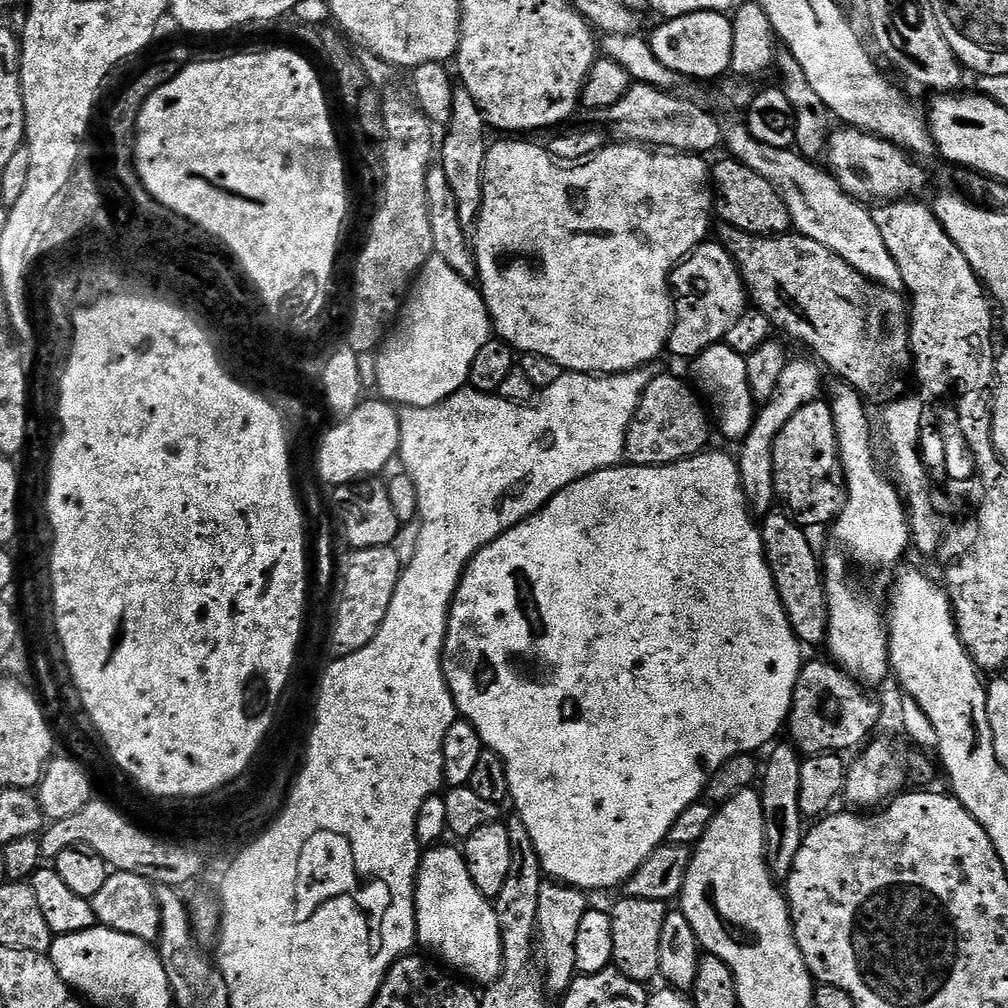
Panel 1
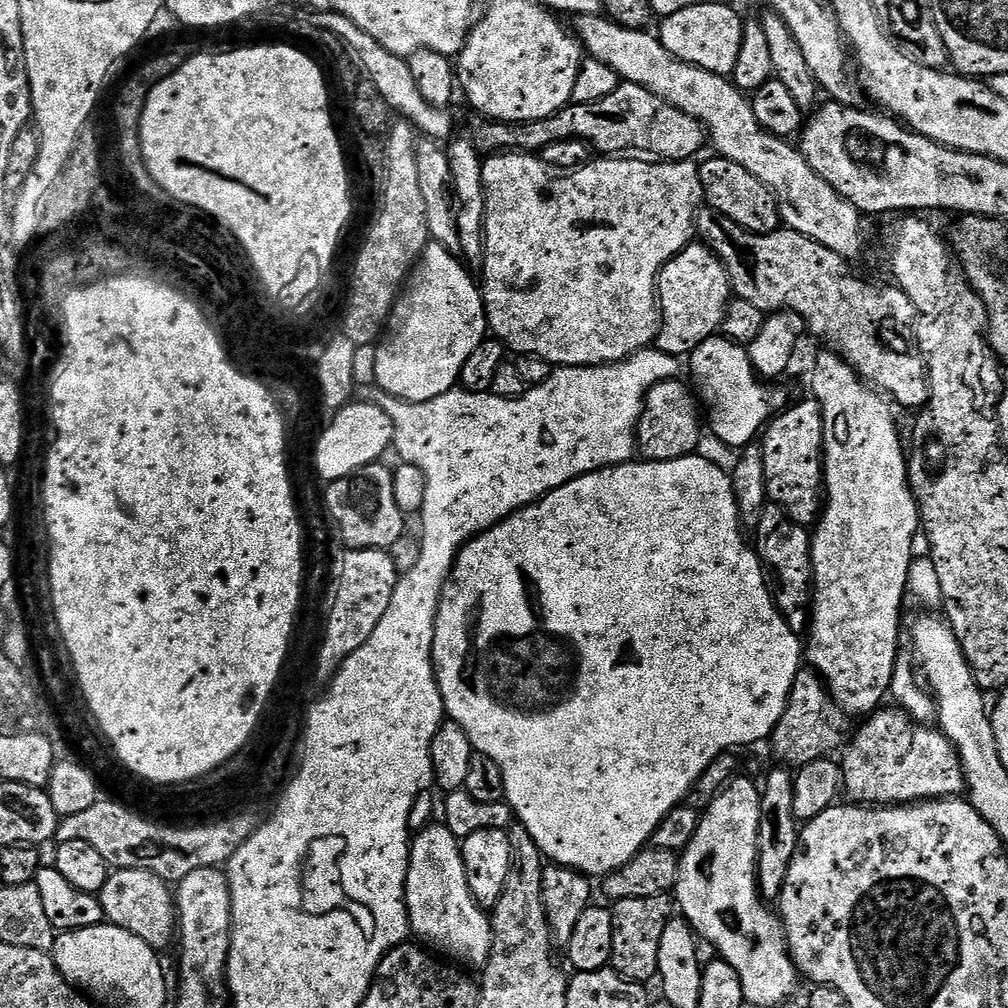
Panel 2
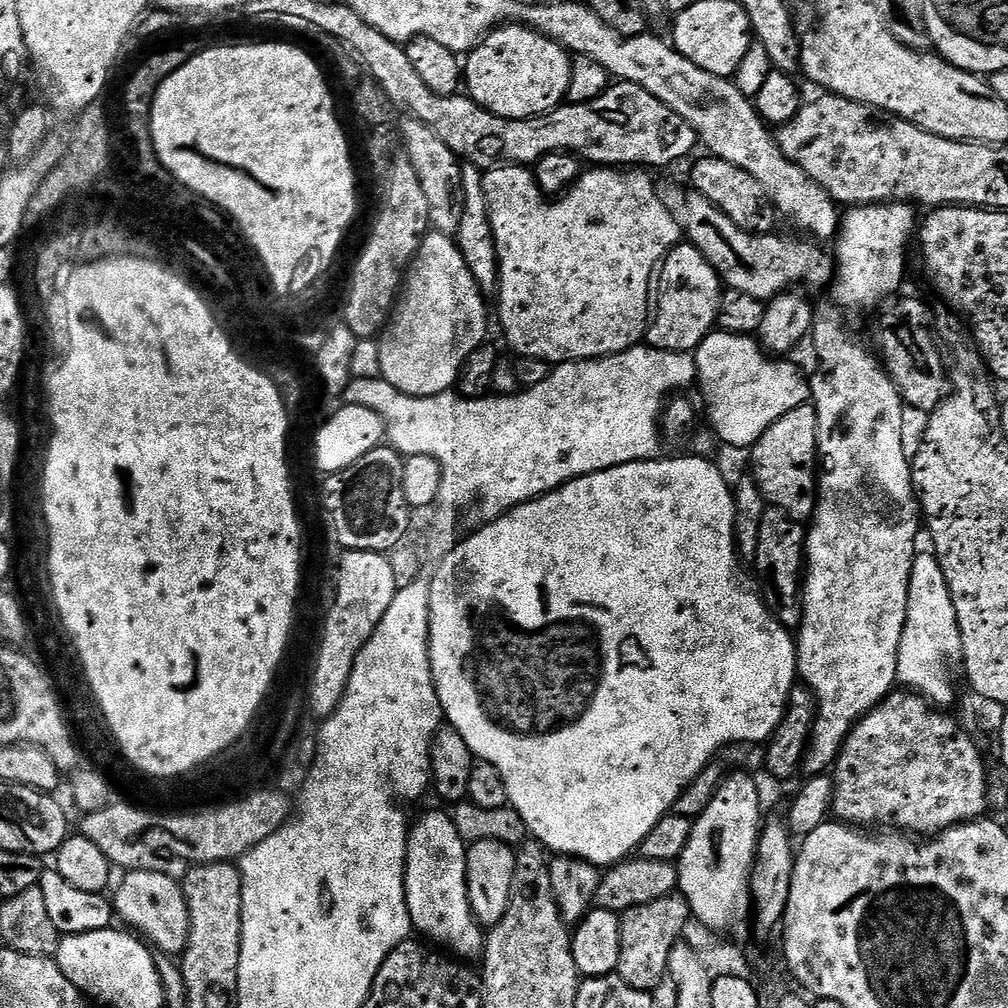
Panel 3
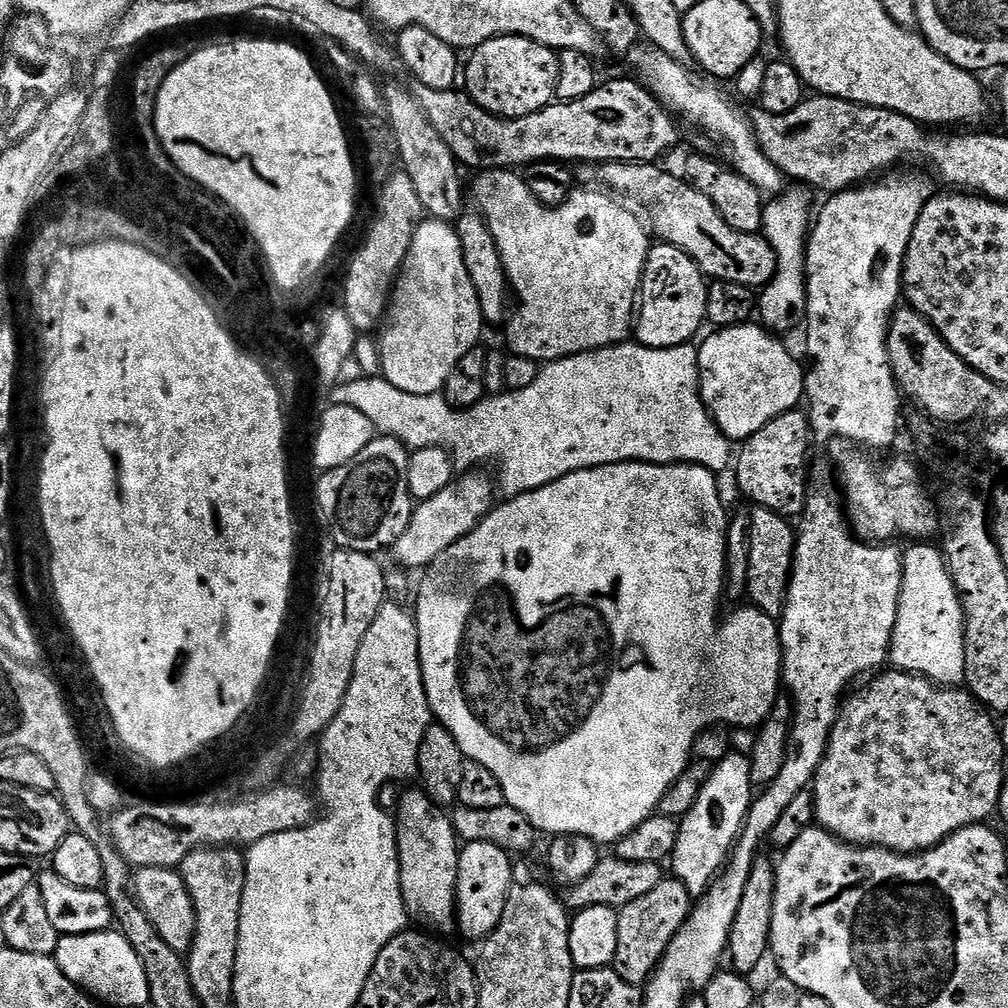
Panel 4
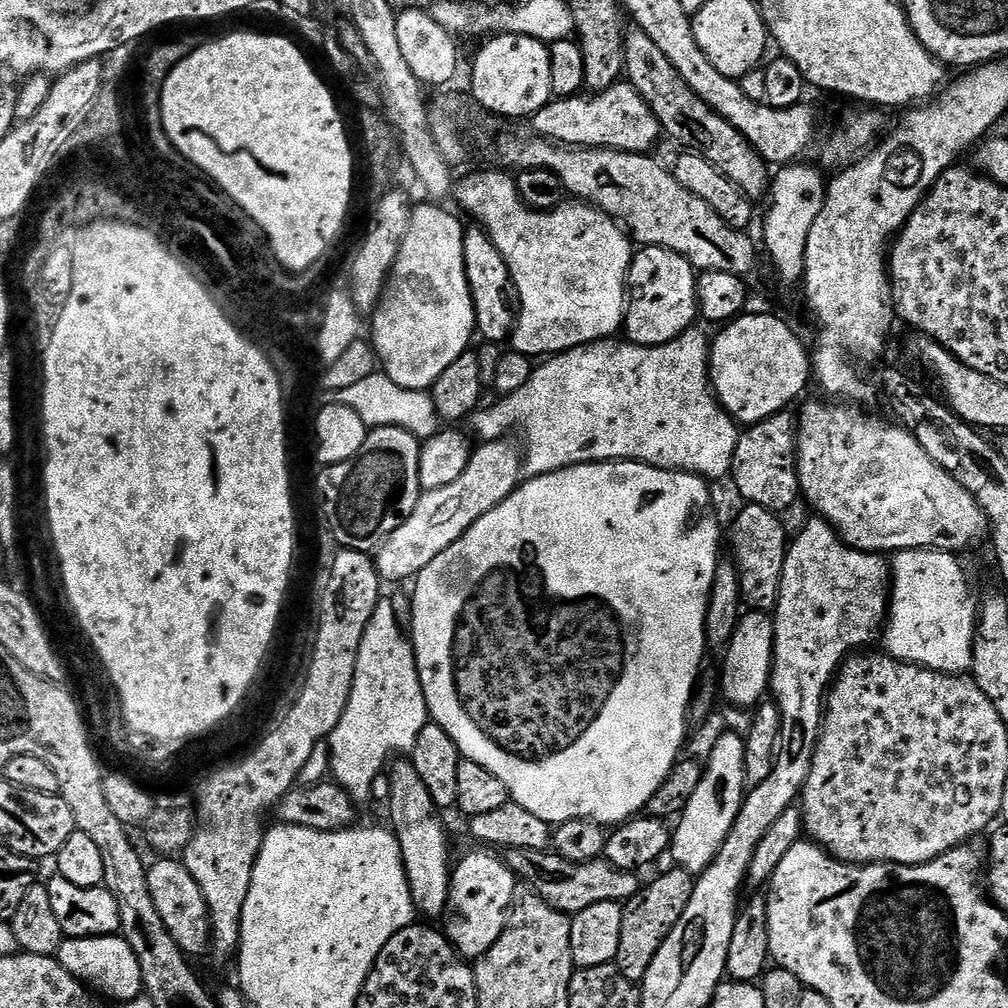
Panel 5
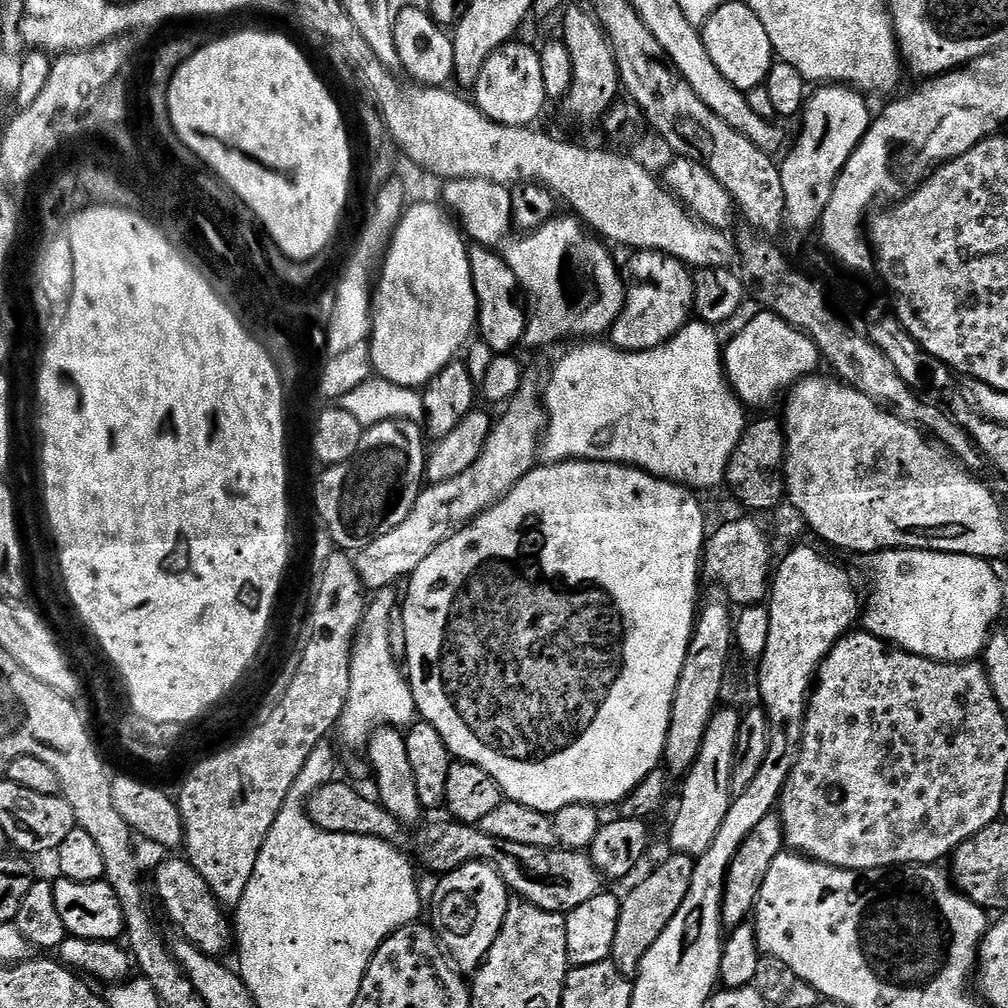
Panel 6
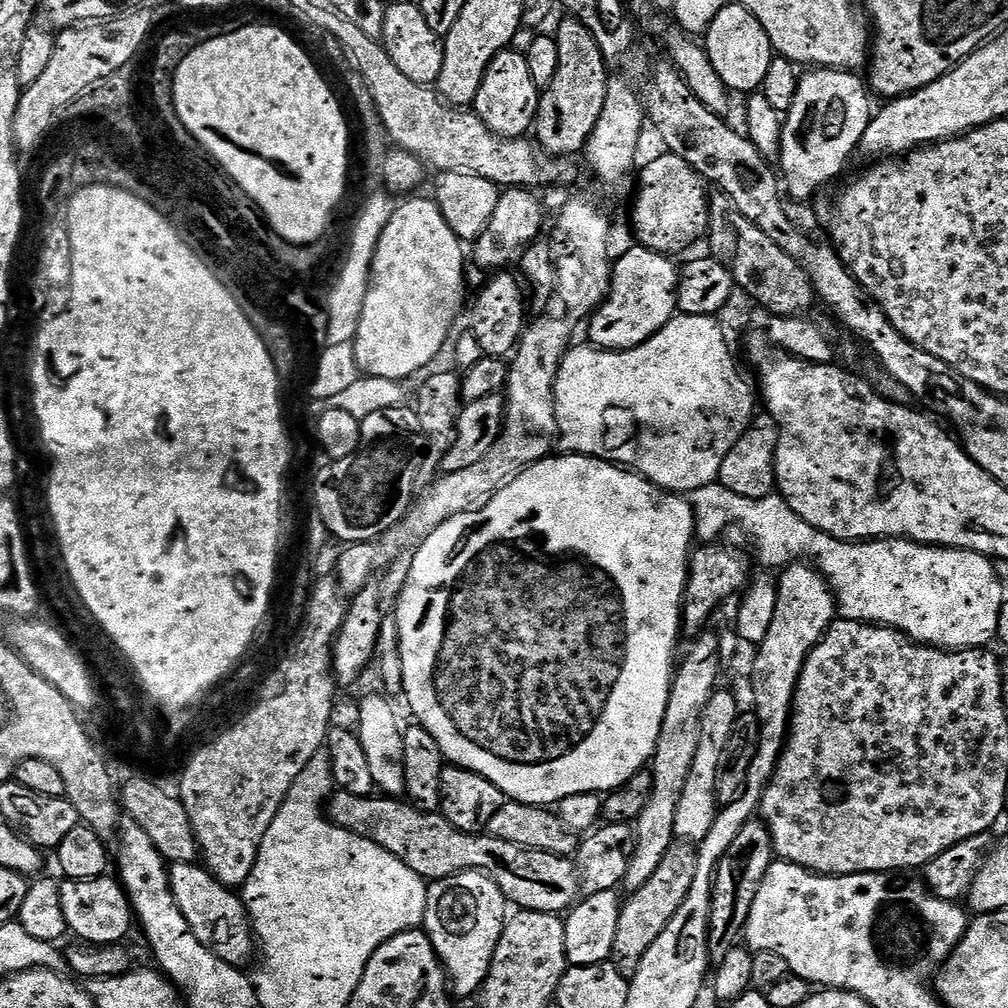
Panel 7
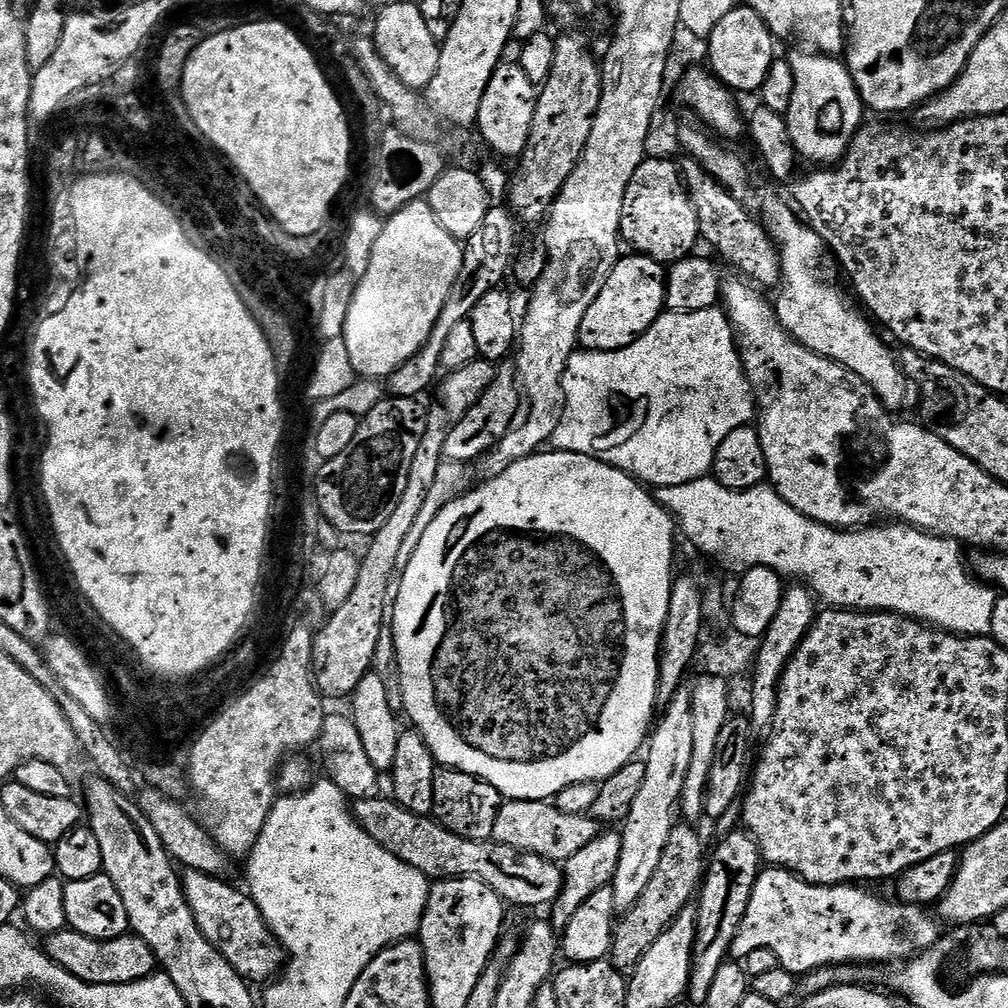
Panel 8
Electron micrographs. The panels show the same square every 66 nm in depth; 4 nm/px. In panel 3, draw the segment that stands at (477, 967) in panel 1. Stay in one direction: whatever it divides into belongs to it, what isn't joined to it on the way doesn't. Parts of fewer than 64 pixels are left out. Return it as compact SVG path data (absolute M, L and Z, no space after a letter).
M447 811L422 813L416 821L411 821L408 829L404 893L413 929L417 933L421 932L421 937L429 936L424 938L433 945L441 944L436 945L441 949L449 948L444 949L449 953L457 952L452 953L457 957L479 957L484 951L485 933L473 916L468 902L468 888L465 886L466 856L466 842L458 834Z

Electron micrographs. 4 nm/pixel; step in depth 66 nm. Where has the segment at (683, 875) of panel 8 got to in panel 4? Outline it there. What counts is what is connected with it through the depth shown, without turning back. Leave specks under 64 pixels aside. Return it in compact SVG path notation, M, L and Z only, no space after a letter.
M665 878L658 886L654 886L654 890L650 890L650 894L645 894L643 898L619 909L618 950L611 962L618 978L637 986L647 985L670 942L688 920L688 913L693 907L694 897L686 890L683 882L675 878Z

